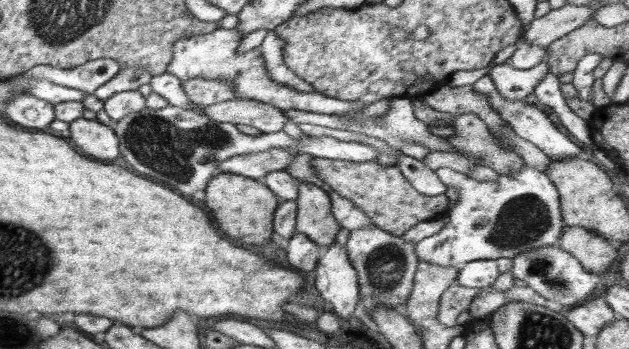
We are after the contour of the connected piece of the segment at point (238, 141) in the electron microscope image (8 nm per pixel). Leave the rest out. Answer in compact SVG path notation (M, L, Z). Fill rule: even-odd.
M172 105L158 110L143 108L140 112L127 114L117 121L113 129L120 139L120 154L124 156L126 164L130 164L138 174L162 182L164 186L170 186L184 196L193 196L196 190L206 189L210 178L221 171L218 169L220 162L244 153L259 153L282 147L330 160L366 162L376 160L378 156L372 146L342 142L328 136L290 138L283 130L270 134L260 133L257 136L246 135L238 131L231 122L214 121L206 113L196 113Z

